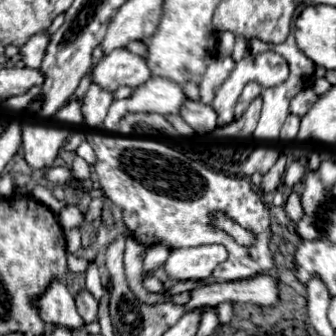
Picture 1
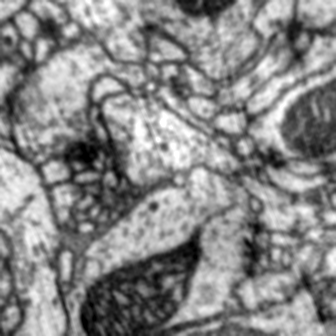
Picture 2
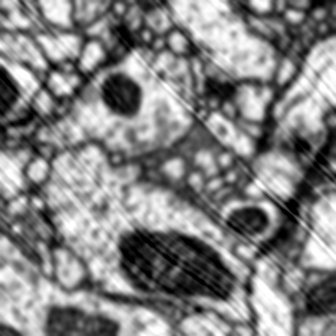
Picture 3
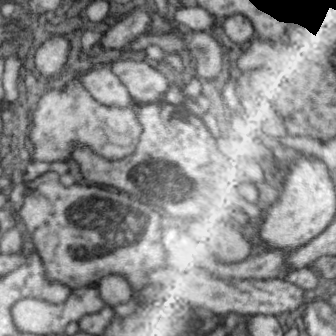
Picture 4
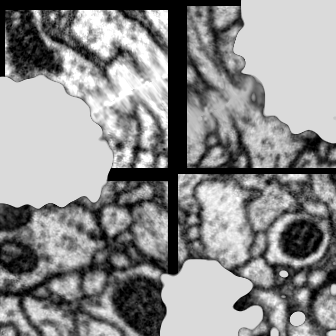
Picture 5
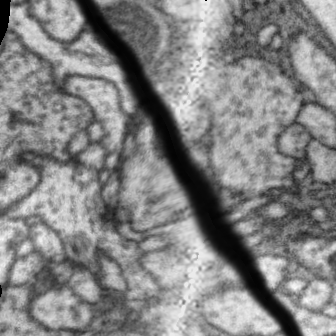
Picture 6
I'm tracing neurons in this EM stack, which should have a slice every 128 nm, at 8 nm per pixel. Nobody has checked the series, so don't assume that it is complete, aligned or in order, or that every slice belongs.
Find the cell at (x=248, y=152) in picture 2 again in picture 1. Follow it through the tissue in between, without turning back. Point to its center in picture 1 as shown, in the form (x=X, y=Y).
(x=290, y=129)

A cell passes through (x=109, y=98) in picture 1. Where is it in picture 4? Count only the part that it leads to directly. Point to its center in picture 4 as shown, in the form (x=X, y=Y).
(x=229, y=243)

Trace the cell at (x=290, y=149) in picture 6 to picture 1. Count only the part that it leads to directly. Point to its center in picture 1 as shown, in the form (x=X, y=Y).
(x=167, y=193)

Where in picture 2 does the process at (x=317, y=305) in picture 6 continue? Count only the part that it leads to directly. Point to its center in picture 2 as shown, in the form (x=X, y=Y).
(x=11, y=317)

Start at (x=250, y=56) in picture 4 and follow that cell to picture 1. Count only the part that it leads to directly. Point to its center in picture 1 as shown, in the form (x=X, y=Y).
(x=58, y=306)

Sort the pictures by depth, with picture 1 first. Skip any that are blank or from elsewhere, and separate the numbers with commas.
1, 4, 6, 5, 3, 2

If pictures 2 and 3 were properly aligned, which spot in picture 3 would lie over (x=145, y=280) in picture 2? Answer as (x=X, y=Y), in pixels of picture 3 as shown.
(x=146, y=244)

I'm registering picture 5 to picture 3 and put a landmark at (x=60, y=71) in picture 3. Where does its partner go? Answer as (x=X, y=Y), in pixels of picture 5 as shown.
(x=62, y=299)

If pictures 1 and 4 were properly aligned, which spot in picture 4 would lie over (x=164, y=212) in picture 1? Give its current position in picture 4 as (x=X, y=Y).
(x=172, y=138)

